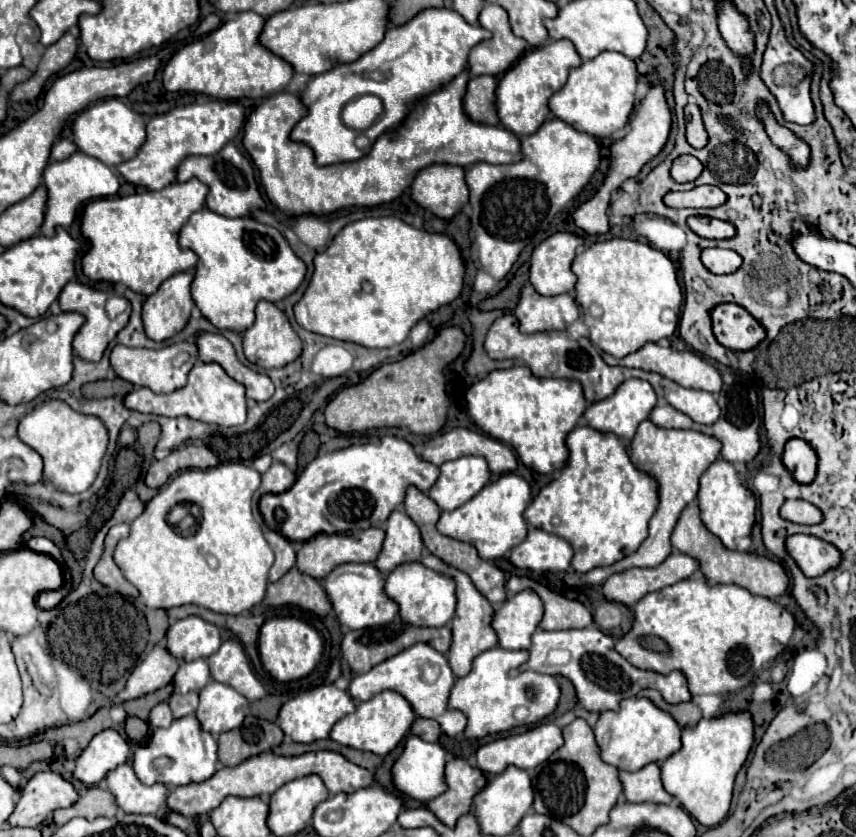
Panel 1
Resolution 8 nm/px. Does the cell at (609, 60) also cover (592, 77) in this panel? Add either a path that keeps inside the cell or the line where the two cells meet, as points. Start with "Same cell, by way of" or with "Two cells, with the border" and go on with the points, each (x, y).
Same cell, by way of (599, 69)

